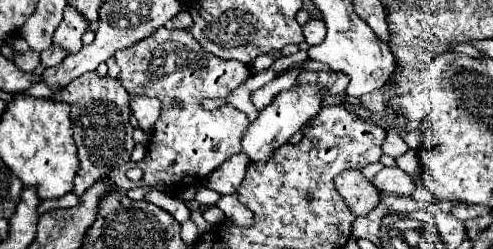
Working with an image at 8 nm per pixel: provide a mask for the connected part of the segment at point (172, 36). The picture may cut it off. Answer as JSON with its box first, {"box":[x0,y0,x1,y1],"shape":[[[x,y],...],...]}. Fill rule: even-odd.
{"box":[109,28,251,196],"shape":[[[167,28],[155,30],[153,36],[137,42],[137,46],[117,50],[113,58],[121,66],[119,80],[129,94],[155,96],[163,102],[161,116],[149,140],[149,154],[137,162],[143,170],[143,180],[139,184],[131,182],[127,178],[127,168],[121,166],[109,174],[117,188],[127,192],[135,186],[155,186],[153,182],[161,182],[161,192],[173,196],[177,186],[203,180],[227,158],[241,152],[241,138],[249,126],[247,116],[231,104],[205,110],[201,102],[205,98],[227,98],[233,88],[241,86],[251,76],[247,64],[207,54],[187,30]]]}

